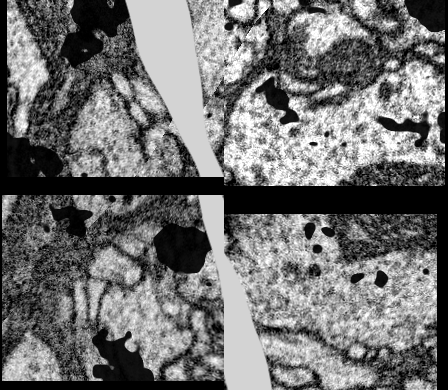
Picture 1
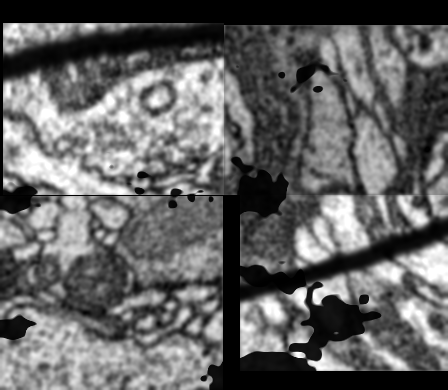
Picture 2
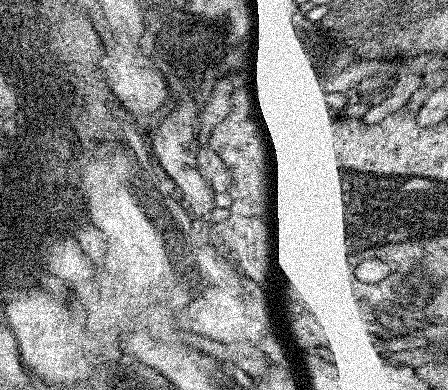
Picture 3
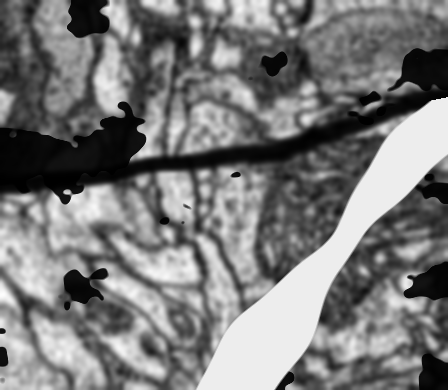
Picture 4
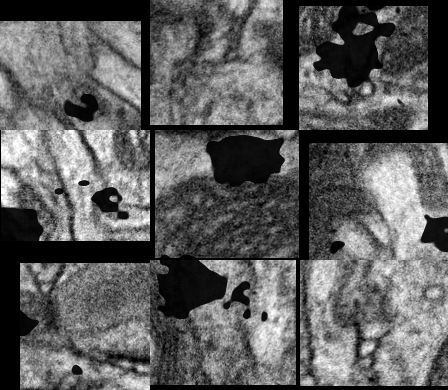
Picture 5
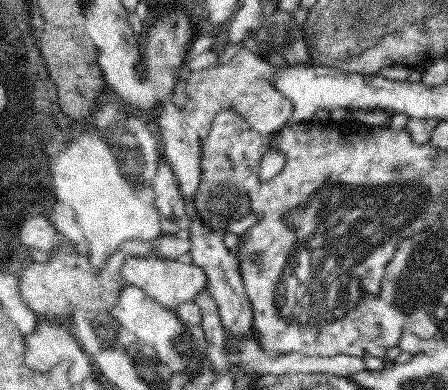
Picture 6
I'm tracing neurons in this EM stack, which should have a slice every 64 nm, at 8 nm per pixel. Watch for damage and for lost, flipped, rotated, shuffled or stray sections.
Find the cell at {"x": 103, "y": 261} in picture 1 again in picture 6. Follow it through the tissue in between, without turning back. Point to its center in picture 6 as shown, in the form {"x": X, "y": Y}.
{"x": 36, "y": 232}

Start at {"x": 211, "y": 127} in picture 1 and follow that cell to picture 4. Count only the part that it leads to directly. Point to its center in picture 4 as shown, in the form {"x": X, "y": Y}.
{"x": 112, "y": 80}

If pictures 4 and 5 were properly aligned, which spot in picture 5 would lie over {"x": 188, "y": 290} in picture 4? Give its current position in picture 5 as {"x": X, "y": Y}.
{"x": 44, "y": 176}

